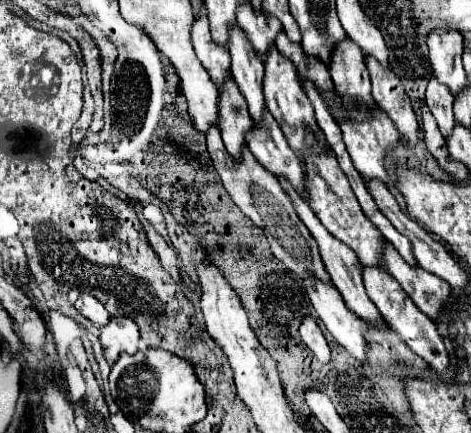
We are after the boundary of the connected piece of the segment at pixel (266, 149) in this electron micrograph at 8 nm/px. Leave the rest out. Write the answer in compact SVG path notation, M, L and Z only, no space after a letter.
M266 113L266 125L262 125L262 129L254 125L248 149L266 171L270 171L276 177L284 177L292 185L292 189L300 195L300 199L308 203L308 189L302 161L298 161L298 157L290 153L286 139L278 129L278 123L274 121L274 117L270 117L270 113Z

